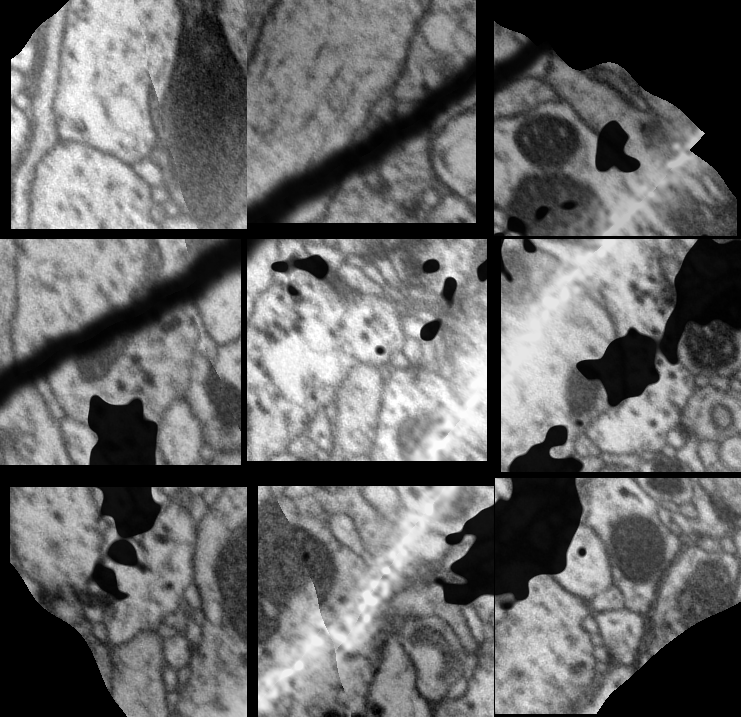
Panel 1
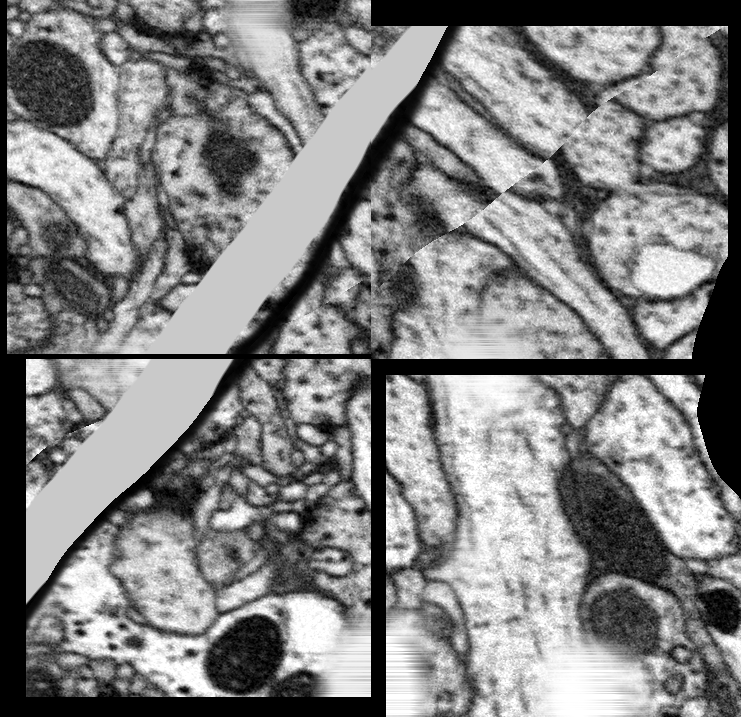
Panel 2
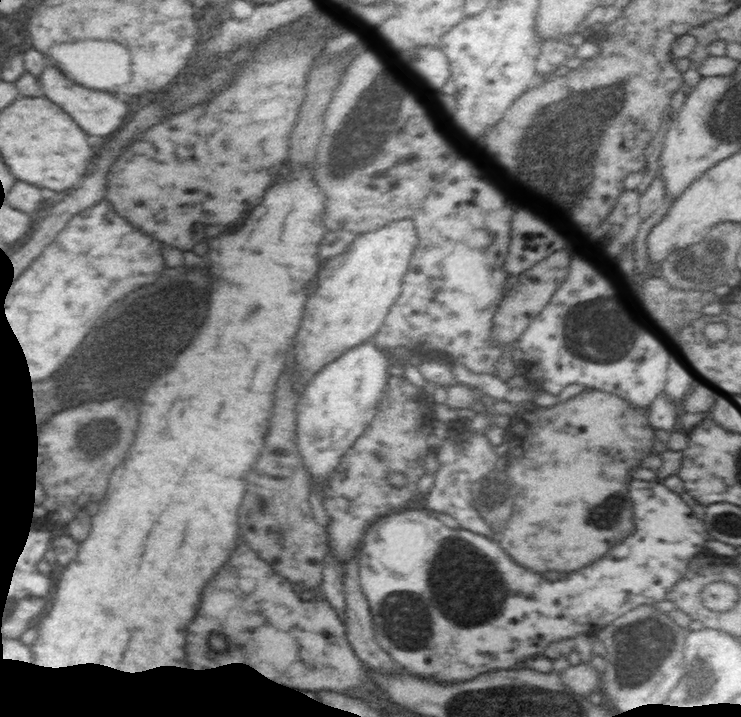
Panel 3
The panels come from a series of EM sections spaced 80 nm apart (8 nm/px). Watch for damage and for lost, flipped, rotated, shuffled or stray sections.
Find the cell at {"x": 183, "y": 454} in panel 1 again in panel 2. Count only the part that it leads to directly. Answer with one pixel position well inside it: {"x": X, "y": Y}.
{"x": 370, "y": 246}

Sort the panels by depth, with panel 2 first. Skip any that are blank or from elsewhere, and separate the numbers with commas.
2, 3, 1

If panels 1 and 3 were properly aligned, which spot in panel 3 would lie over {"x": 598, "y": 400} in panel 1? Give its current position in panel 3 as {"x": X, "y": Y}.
{"x": 630, "y": 515}

